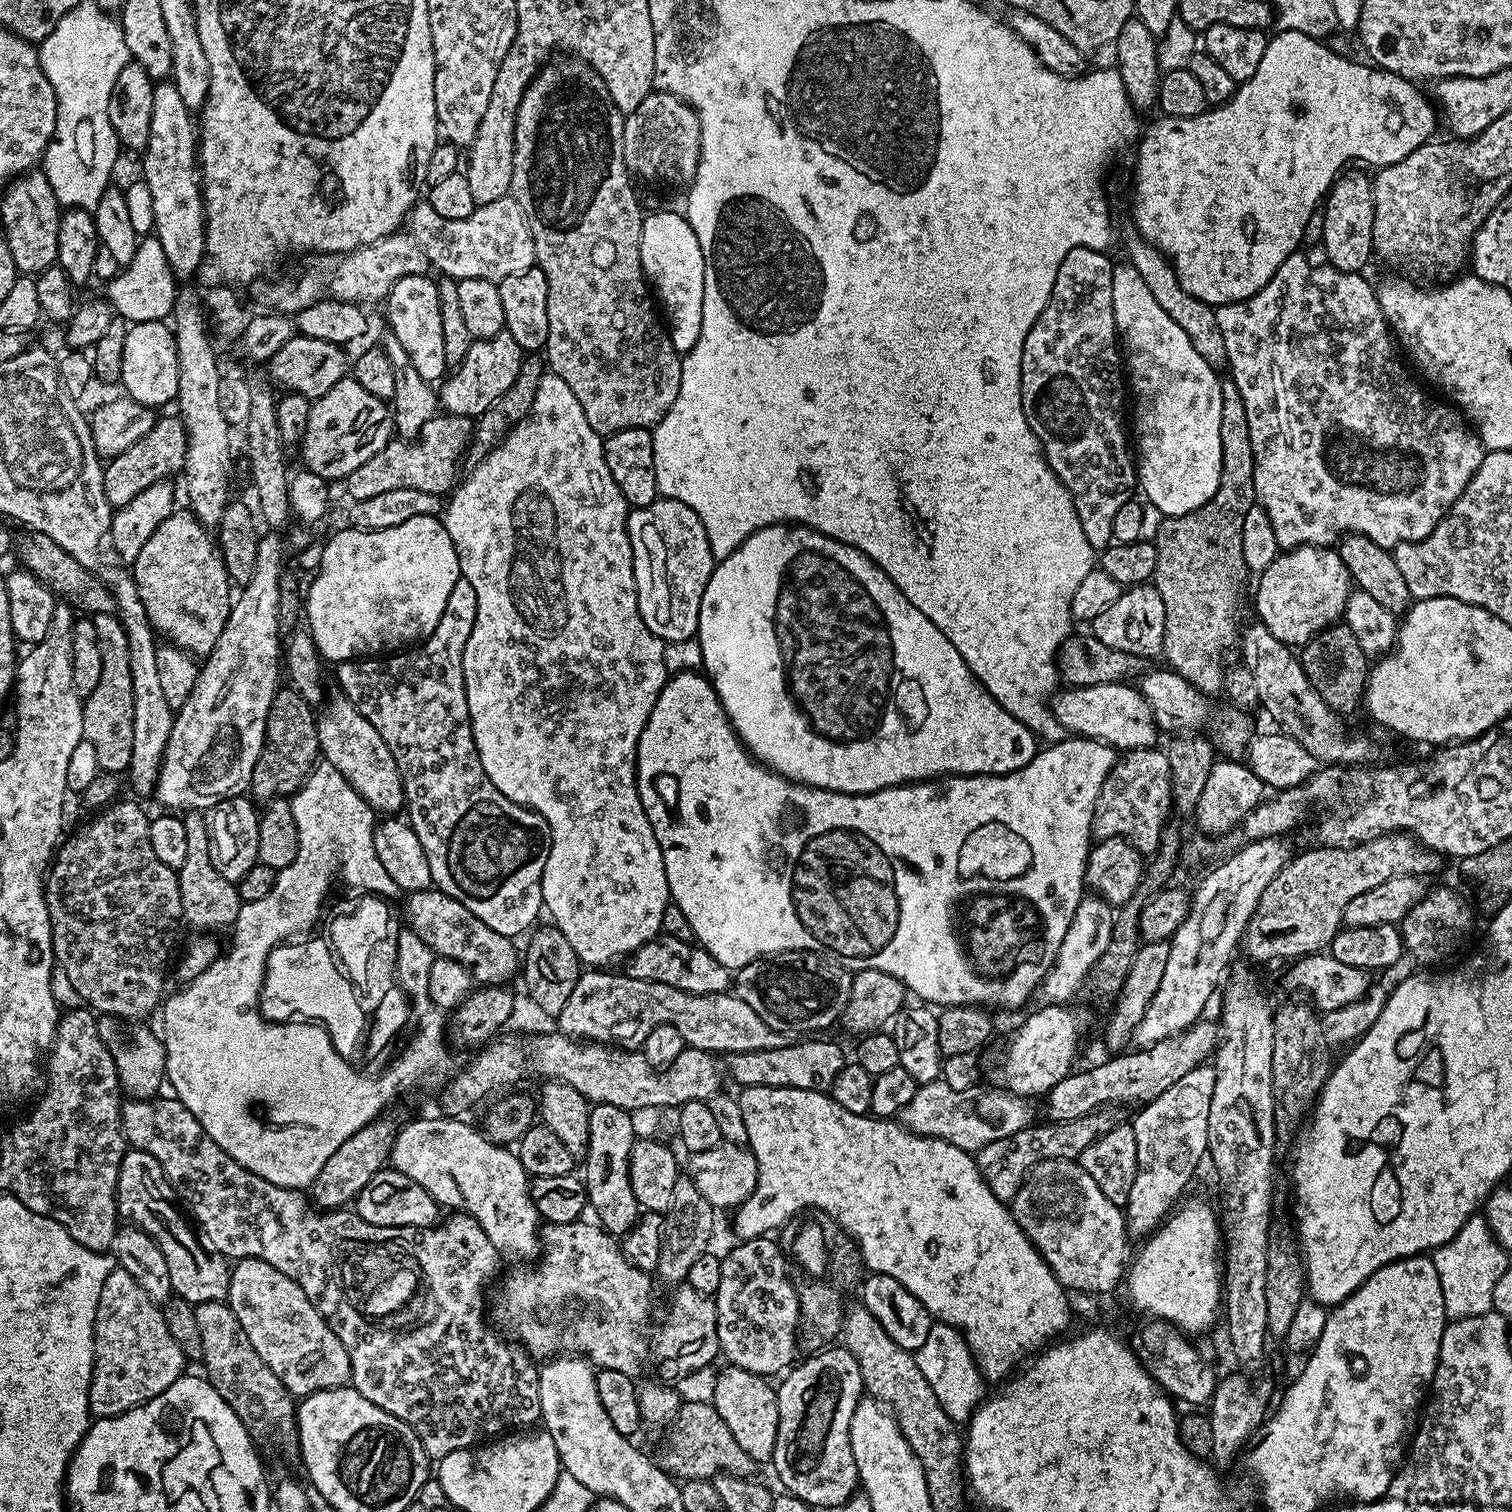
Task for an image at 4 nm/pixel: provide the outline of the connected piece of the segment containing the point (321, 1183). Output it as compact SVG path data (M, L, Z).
M384 1114L369 1122L365 1128L350 1134L350 1138L346 1138L346 1142L342 1142L342 1146L338 1146L330 1158L326 1158L326 1166L322 1166L318 1178L311 1186L311 1203L320 1210L340 1210L351 1205L362 1186L366 1186L366 1182L381 1172L389 1161L397 1131L398 1124L388 1114Z

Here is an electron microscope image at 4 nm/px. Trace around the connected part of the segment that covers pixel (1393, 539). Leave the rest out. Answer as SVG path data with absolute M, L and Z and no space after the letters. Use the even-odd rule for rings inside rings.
M1297 254L1286 258L1286 262L1282 262L1282 266L1278 266L1278 270L1274 274L1274 278L1270 278L1270 282L1266 282L1266 286L1262 286L1262 290L1258 290L1249 300L1239 300L1237 304L1222 304L1216 308L1216 317L1218 318L1218 330L1222 330L1222 342L1226 342L1226 354L1228 362L1227 371L1230 373L1230 379L1238 386L1238 394L1242 398L1242 406L1246 406L1246 422L1250 422L1250 446L1254 450L1254 490L1259 507L1266 510L1266 514L1270 518L1270 526L1274 526L1274 538L1278 538L1278 546L1282 550L1290 548L1301 548L1307 544L1318 544L1321 546L1332 546L1337 543L1341 534L1357 532L1363 536L1368 536L1374 542L1378 542L1378 546L1394 550L1400 544L1407 544L1410 540L1421 540L1426 538L1434 530L1434 526L1438 526L1438 522L1446 515L1452 504L1460 495L1462 490L1466 490L1466 486L1470 482L1470 478L1474 478L1474 474L1478 470L1478 466L1484 460L1485 447L1480 442L1480 437L1470 427L1469 421L1451 403L1443 402L1439 404L1436 400L1431 400L1414 381L1408 377L1408 372L1404 369L1402 361L1396 357L1398 353L1397 345L1394 343L1393 333L1390 331L1390 325L1384 318L1384 311L1380 309L1380 297L1375 287L1371 288L1363 279L1365 278L1358 272L1339 272L1337 268L1331 266L1323 266L1324 268L1315 268L1303 254Z

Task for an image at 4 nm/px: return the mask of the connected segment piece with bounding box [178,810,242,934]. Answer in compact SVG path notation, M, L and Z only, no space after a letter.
M196 810L185 811L182 819L186 826L187 843L186 862L182 862L182 866L178 870L182 910L184 911L183 919L187 923L189 920L194 927L200 928L196 930L201 933L212 934L215 933L215 928L226 927L225 929L227 929L229 926L235 925L242 901L236 892L236 884L222 878L222 874L218 874L218 870L214 870L214 862L210 862L207 819Z

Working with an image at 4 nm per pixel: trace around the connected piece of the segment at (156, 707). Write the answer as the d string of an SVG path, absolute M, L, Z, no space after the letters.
M123 567L120 568L104 568L98 572L98 576L114 594L120 625L126 630L126 642L130 642L130 683L134 686L134 746L126 776L132 779L132 788L137 792L137 797L151 797L156 790L160 763L172 729L174 709L170 702L166 702L158 679L157 633L148 621L146 606L142 606L136 581Z

